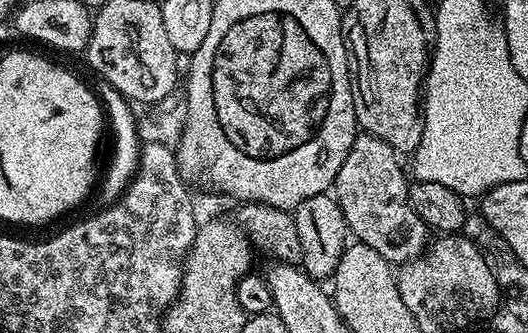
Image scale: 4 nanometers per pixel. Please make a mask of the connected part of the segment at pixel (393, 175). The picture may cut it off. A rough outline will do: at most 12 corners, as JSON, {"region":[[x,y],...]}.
{"region":[[356,133],[333,187],[348,231],[392,264],[429,245],[385,140]]}

